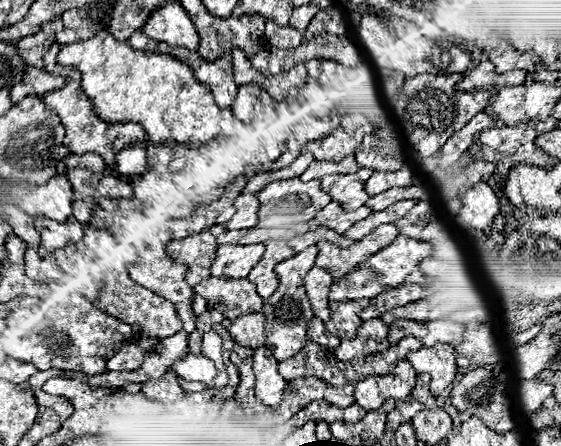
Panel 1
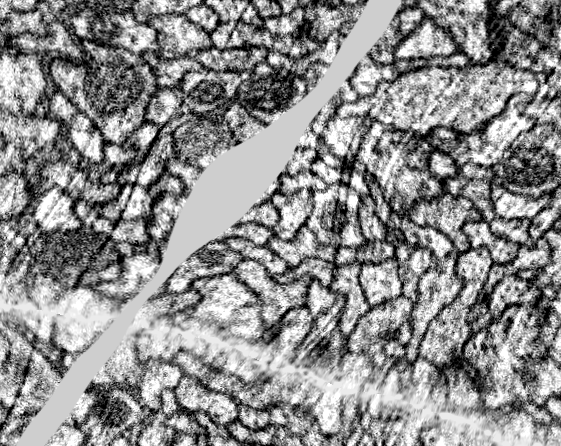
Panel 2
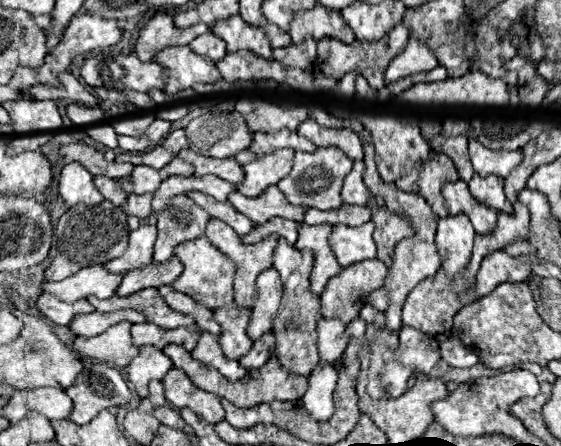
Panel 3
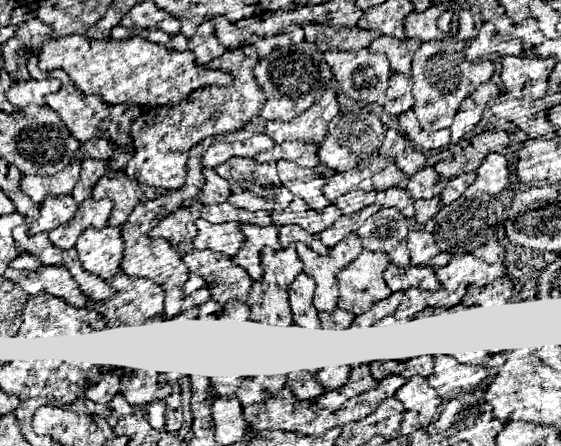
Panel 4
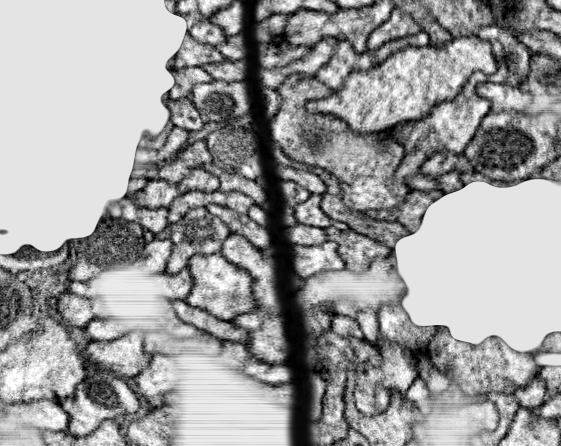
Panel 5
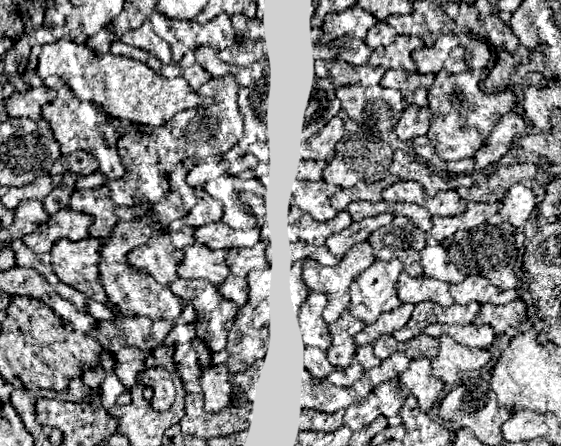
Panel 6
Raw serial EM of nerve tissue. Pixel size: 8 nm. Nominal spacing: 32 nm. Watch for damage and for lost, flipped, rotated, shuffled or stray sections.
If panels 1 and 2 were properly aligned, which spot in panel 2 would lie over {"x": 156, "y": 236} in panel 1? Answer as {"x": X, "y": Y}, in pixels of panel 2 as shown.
{"x": 439, "y": 245}

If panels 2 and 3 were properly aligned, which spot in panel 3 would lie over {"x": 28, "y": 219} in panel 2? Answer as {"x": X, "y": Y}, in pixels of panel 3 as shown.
{"x": 53, "y": 193}

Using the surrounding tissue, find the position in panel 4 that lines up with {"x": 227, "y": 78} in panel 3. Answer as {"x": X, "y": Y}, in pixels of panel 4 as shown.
{"x": 352, "y": 23}

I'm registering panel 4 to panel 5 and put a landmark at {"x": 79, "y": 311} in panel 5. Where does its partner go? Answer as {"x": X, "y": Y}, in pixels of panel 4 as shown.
{"x": 491, "y": 297}

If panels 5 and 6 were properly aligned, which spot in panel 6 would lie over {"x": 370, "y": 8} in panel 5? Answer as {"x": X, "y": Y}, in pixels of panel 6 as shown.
{"x": 169, "y": 19}

